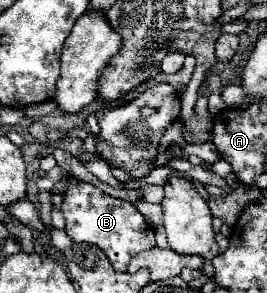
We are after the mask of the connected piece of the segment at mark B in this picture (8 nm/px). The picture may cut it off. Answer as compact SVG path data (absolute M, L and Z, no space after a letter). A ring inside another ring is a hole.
M79 181L79 185L69 185L61 211L67 223L65 233L71 237L71 241L97 245L107 255L117 273L127 271L131 257L155 247L155 231L133 203L113 199L89 183Z

